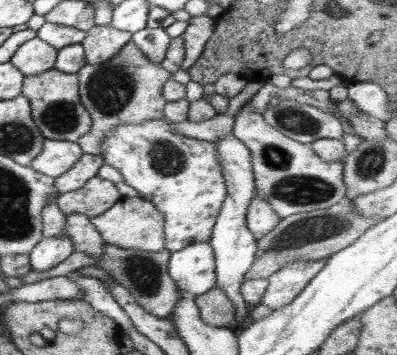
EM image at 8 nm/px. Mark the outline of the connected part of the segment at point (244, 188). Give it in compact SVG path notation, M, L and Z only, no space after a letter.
M230 132L216 141L218 159L223 169L227 194L220 213L213 225L209 244L215 255L217 286L224 291L230 303L236 309L235 321L242 326L247 316L246 302L240 294L240 286L246 281L246 273L250 271L257 252L257 241L247 226L247 211L252 198L256 195L255 177L252 171L250 150Z

